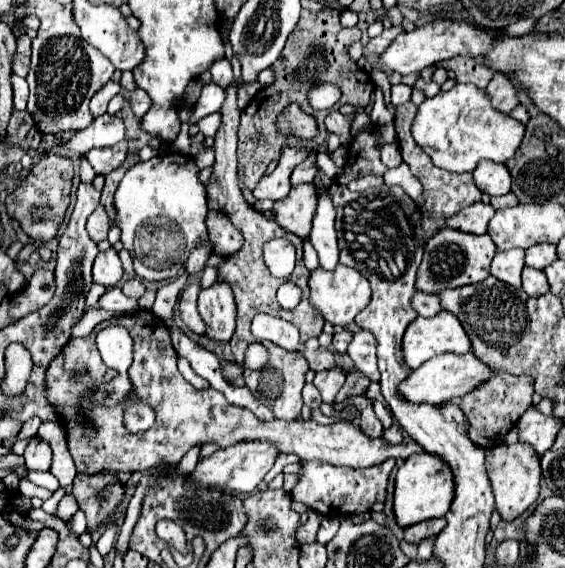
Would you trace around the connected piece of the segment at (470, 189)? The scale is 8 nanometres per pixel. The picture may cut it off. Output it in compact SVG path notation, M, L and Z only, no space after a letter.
M406 102L402 106L396 108L396 136L398 136L398 146L400 146L400 154L402 160L410 166L412 174L422 182L424 192L422 192L422 202L418 204L418 210L422 214L422 228L424 228L424 238L430 240L434 234L438 234L440 230L446 228L446 220L450 216L454 216L456 212L460 212L466 206L472 206L476 202L482 200L482 192L480 188L474 184L472 174L454 174L454 172L446 172L438 166L432 164L430 156L426 156L426 152L422 152L422 148L414 142L412 138L412 122L416 116L418 108L412 102Z

